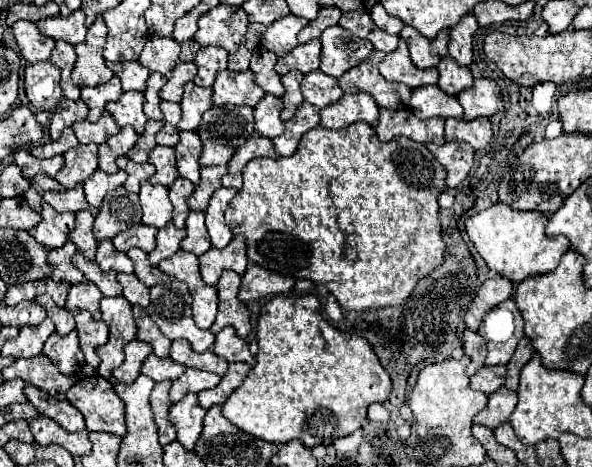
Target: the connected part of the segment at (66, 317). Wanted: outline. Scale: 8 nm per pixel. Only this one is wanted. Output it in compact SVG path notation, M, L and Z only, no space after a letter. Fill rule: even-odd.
M39 295L37 301L47 309L47 317L55 323L55 331L59 335L67 335L69 331L75 329L75 313L69 309L61 309L53 303L53 299L49 299L49 295Z

